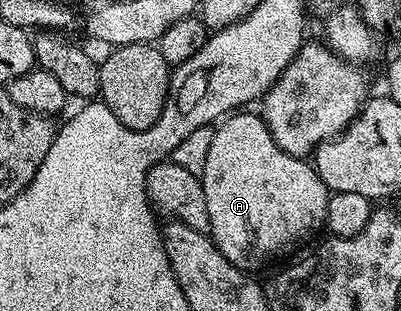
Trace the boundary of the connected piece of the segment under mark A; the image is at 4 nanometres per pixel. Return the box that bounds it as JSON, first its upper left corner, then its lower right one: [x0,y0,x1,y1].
[201,113,330,272]

